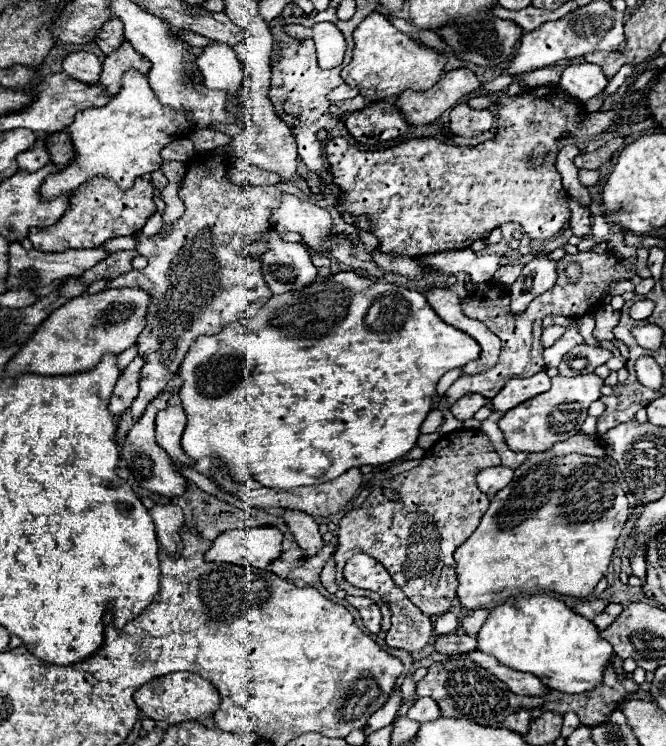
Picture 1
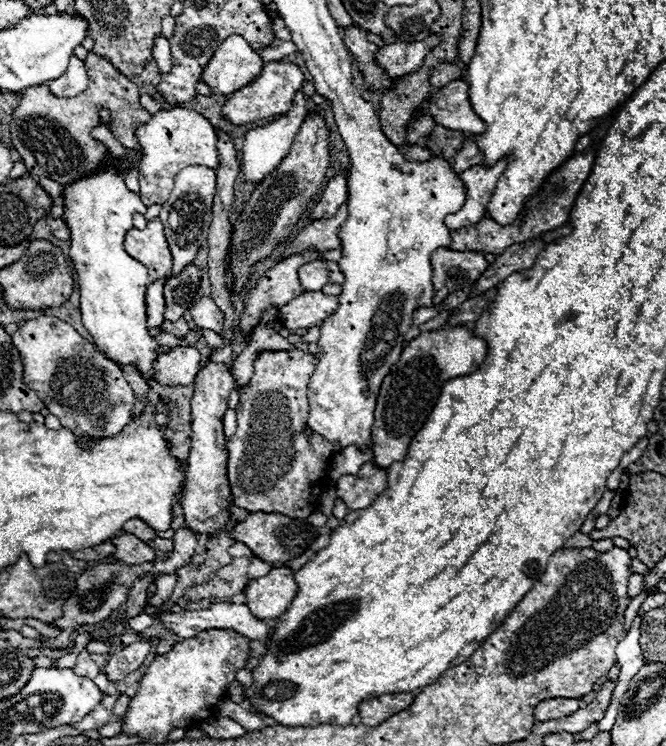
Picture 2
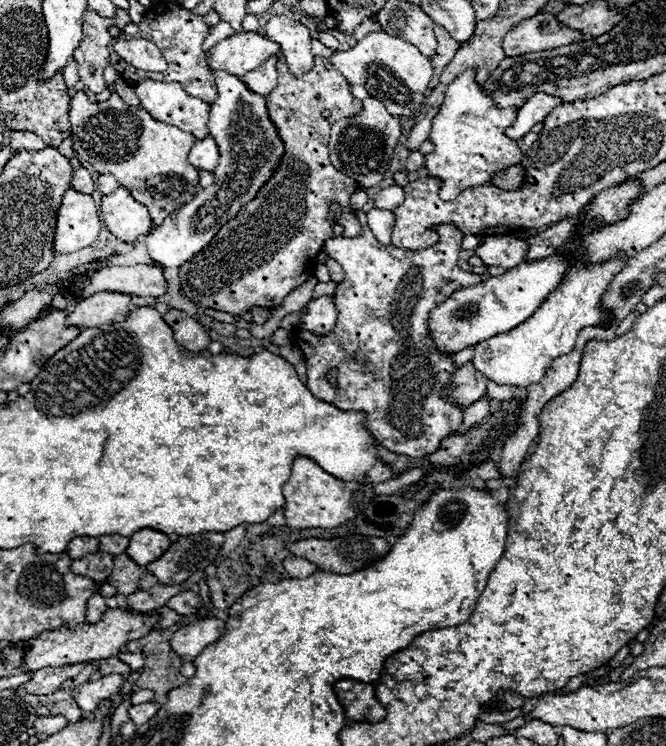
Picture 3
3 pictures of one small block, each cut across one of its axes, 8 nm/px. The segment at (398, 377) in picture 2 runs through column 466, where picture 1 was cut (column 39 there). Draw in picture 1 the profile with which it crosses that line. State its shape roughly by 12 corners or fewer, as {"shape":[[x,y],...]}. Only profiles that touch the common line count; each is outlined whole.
{"shape":[[150,294],[70,298],[8,362],[8,376],[92,370],[146,326]]}

